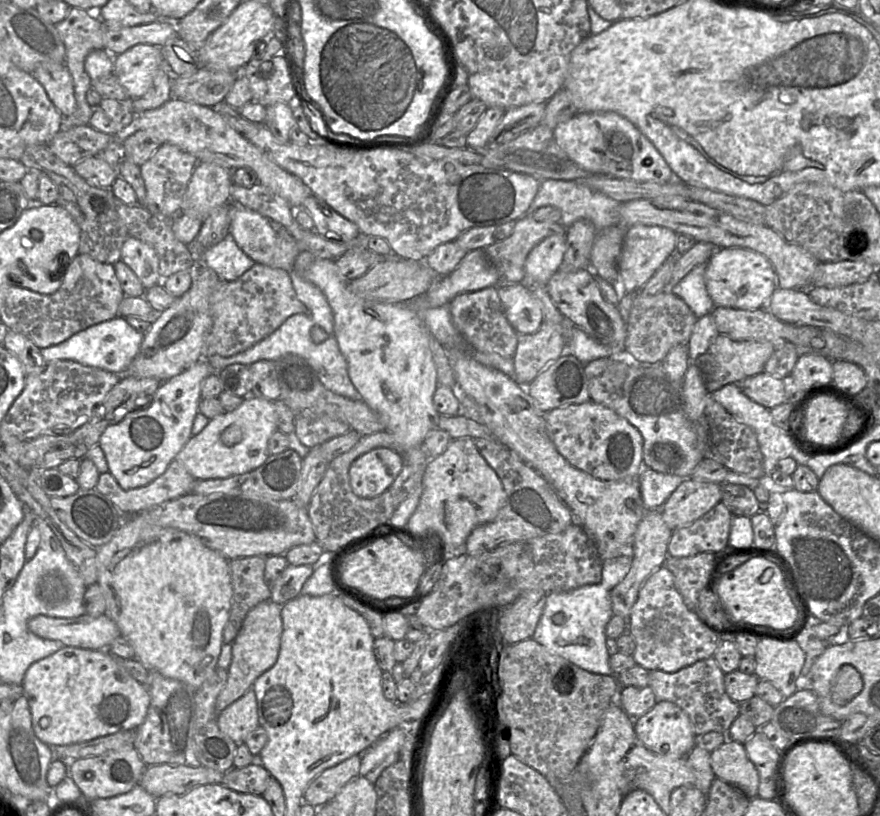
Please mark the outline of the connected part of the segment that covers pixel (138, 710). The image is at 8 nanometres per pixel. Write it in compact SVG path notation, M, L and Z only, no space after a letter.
M63 646L31 664L21 685L29 703L33 731L49 746L135 730L144 722L150 705L148 689L104 651Z

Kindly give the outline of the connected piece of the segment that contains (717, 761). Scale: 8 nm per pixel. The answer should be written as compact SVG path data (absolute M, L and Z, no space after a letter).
M727 739L711 752L710 765L716 777L735 786L751 799L757 797L759 773L744 744Z

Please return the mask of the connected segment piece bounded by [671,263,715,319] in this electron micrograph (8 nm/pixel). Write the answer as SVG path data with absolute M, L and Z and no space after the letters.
M707 263L695 266L671 292L681 298L699 319L709 314L715 305L710 298L705 284Z

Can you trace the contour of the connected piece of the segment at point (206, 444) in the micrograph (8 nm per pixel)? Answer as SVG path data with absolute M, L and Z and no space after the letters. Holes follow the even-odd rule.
M249 395L236 409L224 411L210 419L199 434L188 440L175 460L196 480L228 478L244 474L261 466L269 457L268 441L276 430L276 412L273 401ZM231 425L240 427L242 440L228 447L222 443L221 434Z

